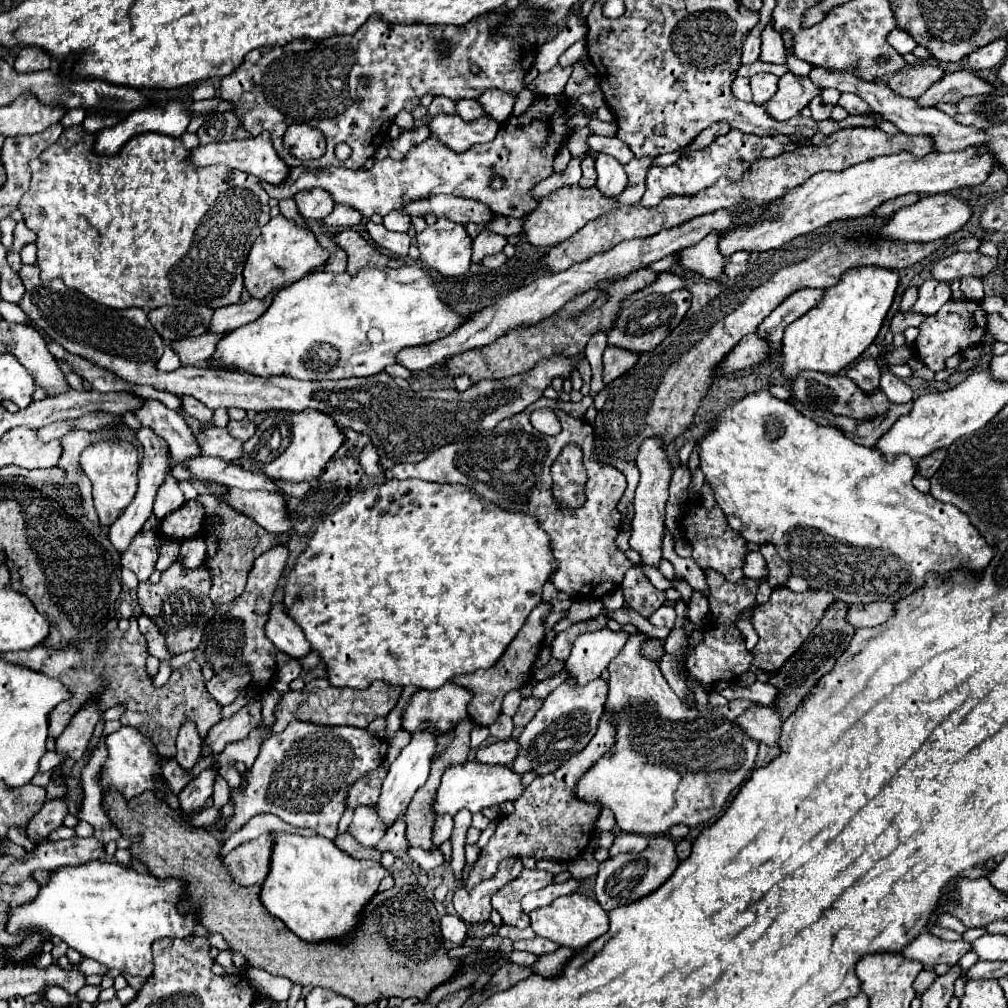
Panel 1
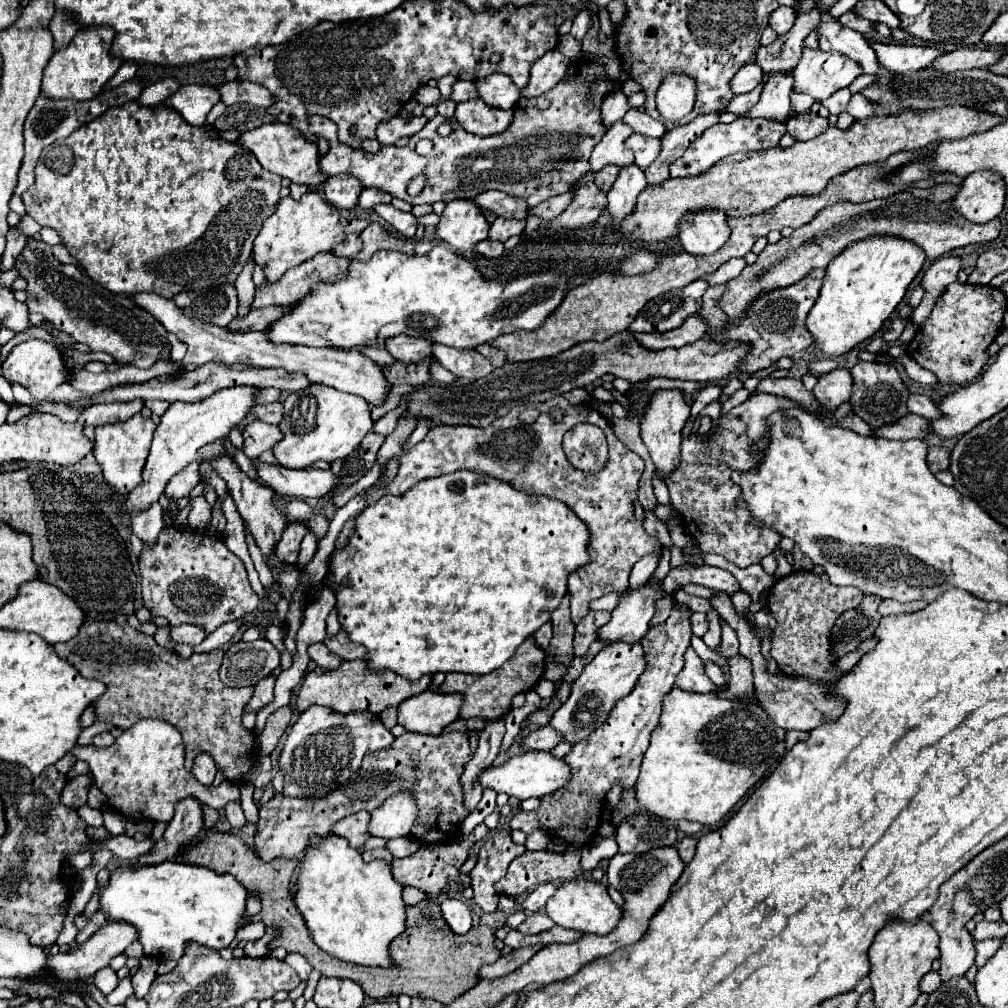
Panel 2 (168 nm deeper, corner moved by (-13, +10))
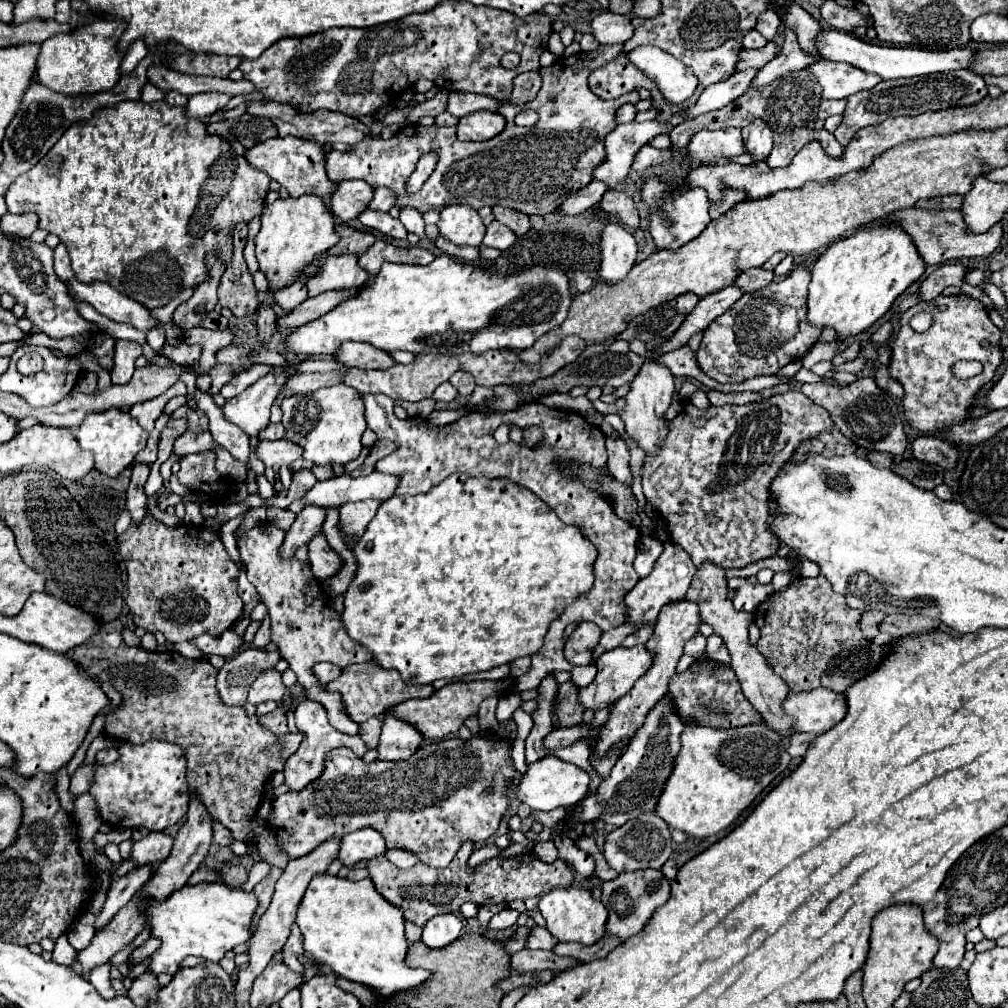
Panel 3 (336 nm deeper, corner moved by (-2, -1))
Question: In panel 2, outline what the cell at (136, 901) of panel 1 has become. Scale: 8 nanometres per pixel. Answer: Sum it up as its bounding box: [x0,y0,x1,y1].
[99,861,247,961]

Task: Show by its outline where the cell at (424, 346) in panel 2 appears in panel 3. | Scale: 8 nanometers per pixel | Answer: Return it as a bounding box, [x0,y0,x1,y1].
[334,342,394,370]

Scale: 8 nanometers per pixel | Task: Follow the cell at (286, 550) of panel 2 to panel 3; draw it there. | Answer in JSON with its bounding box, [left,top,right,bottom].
[280,504,326,558]

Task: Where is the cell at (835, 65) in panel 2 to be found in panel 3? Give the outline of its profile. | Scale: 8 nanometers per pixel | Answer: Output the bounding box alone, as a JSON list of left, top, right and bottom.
[808,60,880,98]

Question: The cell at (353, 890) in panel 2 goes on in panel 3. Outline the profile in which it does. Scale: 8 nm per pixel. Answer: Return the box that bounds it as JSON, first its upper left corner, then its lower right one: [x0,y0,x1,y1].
[296,874,432,1004]

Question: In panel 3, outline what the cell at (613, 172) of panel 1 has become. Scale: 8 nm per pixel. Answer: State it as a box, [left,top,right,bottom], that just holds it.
[600,222,636,284]

